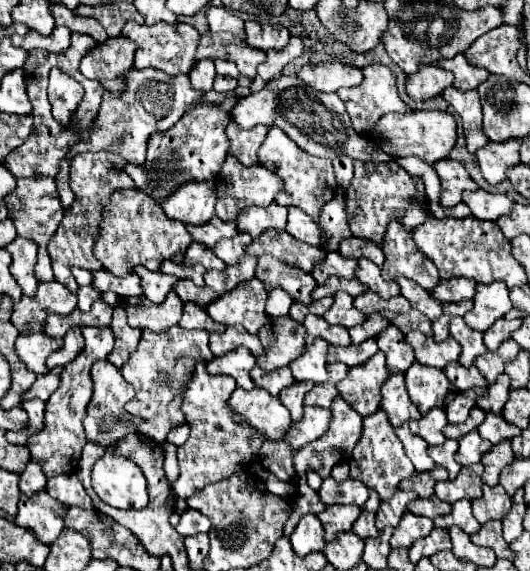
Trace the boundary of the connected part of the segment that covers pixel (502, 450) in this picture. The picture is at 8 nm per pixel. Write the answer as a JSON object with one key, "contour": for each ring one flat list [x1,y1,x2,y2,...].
{"contour":[[502,441,498,445,492,445,490,451,486,451,482,455,482,465,484,465,484,473,482,473,482,481,490,487,498,485,498,475,500,471,510,465,514,461,512,449,510,449,510,441]]}

